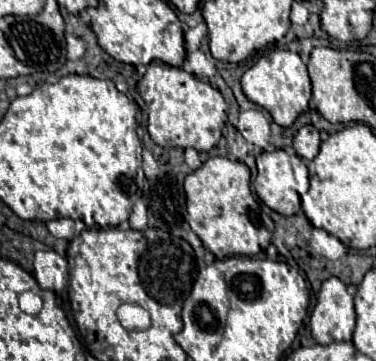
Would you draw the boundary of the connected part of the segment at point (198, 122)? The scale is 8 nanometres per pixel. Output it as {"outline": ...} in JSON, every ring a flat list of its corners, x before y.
{"outline":[[151,61,137,89,149,107,147,129,157,145,211,151,219,143,227,121,227,103,207,81,201,81,191,73,163,61]]}

